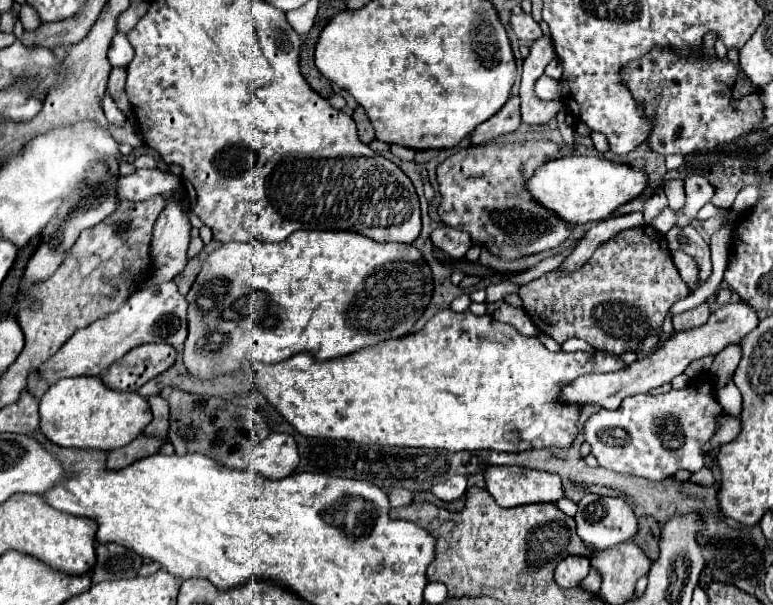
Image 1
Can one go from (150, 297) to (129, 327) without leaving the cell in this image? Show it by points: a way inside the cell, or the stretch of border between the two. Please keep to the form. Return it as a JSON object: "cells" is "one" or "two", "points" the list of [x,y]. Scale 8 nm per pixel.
{"cells":"one","points":[[136,311]]}

